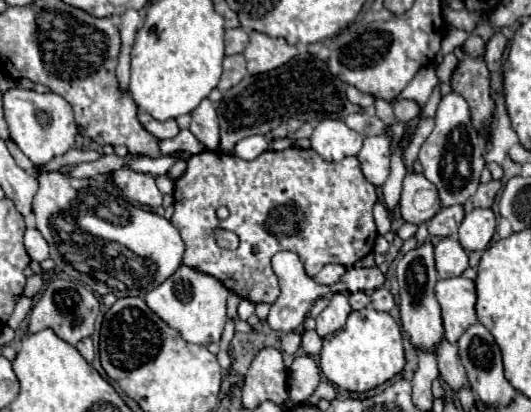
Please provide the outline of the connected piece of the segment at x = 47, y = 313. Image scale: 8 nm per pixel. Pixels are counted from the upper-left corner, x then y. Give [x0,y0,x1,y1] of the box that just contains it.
[28,277,100,345]

